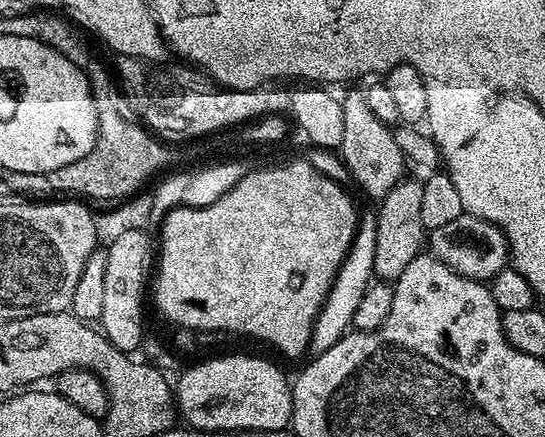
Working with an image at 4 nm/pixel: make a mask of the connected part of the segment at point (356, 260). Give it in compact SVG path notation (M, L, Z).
M373 208L361 209L358 214L357 230L353 235L353 241L345 254L343 264L340 265L336 278L325 297L324 307L317 316L316 323L312 329L312 339L309 341L310 354L317 356L333 347L339 339L345 336L353 322L355 310L366 293L366 288L374 276L374 261L376 248L376 228L378 227L378 212Z

